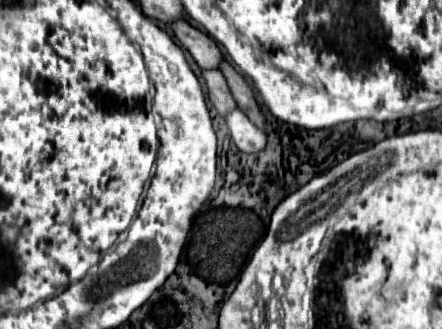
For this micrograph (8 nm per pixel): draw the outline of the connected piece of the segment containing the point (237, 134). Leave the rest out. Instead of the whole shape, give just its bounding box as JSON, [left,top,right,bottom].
[225,108,267,152]

